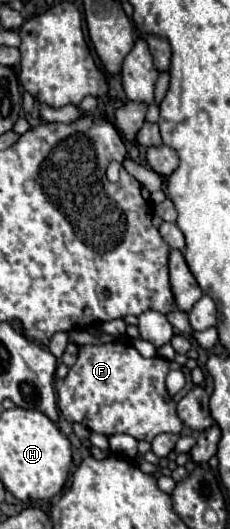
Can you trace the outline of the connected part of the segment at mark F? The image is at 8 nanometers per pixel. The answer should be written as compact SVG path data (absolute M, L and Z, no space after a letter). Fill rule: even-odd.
M130 343L82 345L68 375L56 379L58 407L68 421L76 421L92 433L106 437L126 433L138 441L152 441L160 433L180 435L184 425L176 415L176 405L194 387L194 383L186 367L174 363L174 369L180 369L186 375L186 387L168 399L166 375L170 371L170 361L162 357L146 359Z

